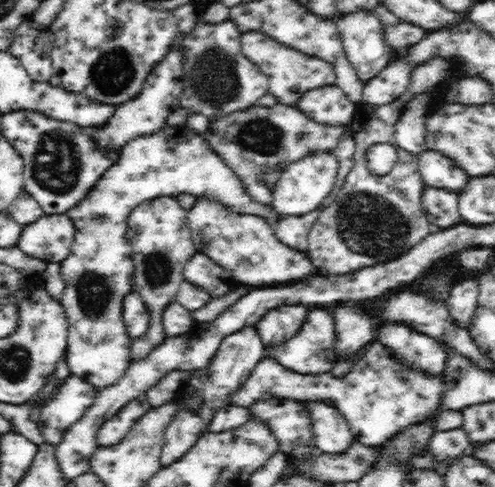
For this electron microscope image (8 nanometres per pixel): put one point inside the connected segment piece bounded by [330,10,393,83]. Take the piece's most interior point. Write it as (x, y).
(362, 36)

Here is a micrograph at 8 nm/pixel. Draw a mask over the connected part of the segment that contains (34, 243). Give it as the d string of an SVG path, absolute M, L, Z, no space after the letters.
M66 213L44 215L23 228L17 247L32 258L60 262L70 253L75 226Z

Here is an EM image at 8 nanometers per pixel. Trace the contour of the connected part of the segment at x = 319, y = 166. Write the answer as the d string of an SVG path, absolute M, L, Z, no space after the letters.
M320 151L318 154L308 155L298 163L290 164L281 171L280 180L272 191L272 208L284 217L302 216L317 210L334 188L338 166L337 158L330 151Z

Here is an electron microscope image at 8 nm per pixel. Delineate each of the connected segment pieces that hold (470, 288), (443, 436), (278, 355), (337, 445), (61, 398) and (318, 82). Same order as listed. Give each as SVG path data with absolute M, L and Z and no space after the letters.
M462 280L460 284L454 284L448 290L444 301L456 324L466 326L470 324L477 307L478 295L479 288L476 280Z
M456 428L446 432L435 432L429 443L429 449L435 458L446 460L452 456L470 455L471 445L464 429Z
M310 310L308 316L305 317L304 324L300 326L300 330L282 344L272 344L272 348L265 350L265 355L292 372L314 375L330 372L336 362L336 358L333 356L334 338L332 312Z
M318 401L304 402L312 419L312 435L316 450L342 454L354 444L355 438L348 422L332 404Z
M75 374L68 376L52 394L52 399L44 404L44 408L42 408L39 423L42 428L41 434L44 436L45 442L52 445L60 444L67 429L71 427L71 424L80 420L87 409L94 404L96 395L97 388L92 386L88 381Z
M242 32L240 36L242 53L261 71L270 78L270 92L277 102L294 106L298 99L312 89L334 85L336 74L334 68L319 57L307 56L286 44L280 44L264 32Z

